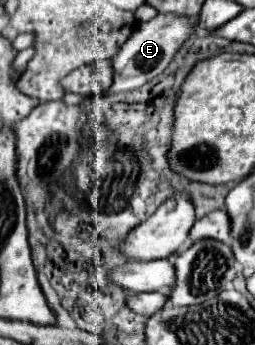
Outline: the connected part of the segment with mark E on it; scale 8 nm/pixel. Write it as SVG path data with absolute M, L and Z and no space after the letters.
M155 16L149 22L135 24L127 42L123 42L119 52L111 58L111 68L113 68L111 94L135 90L135 88L143 86L147 80L159 76L169 66L169 62L173 60L177 46L181 46L181 42L185 42L185 38L189 38L195 32L195 26L197 26L195 22L197 20L189 20L189 18Z

